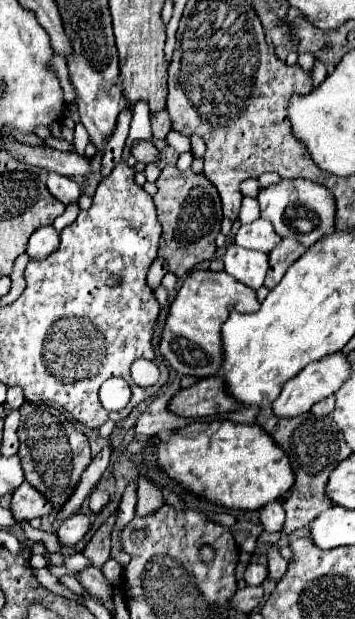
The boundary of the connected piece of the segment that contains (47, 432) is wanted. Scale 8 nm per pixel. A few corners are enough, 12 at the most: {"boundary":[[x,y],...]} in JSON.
{"boundary":[[20,407],[24,481],[60,511],[92,461],[64,411]]}

